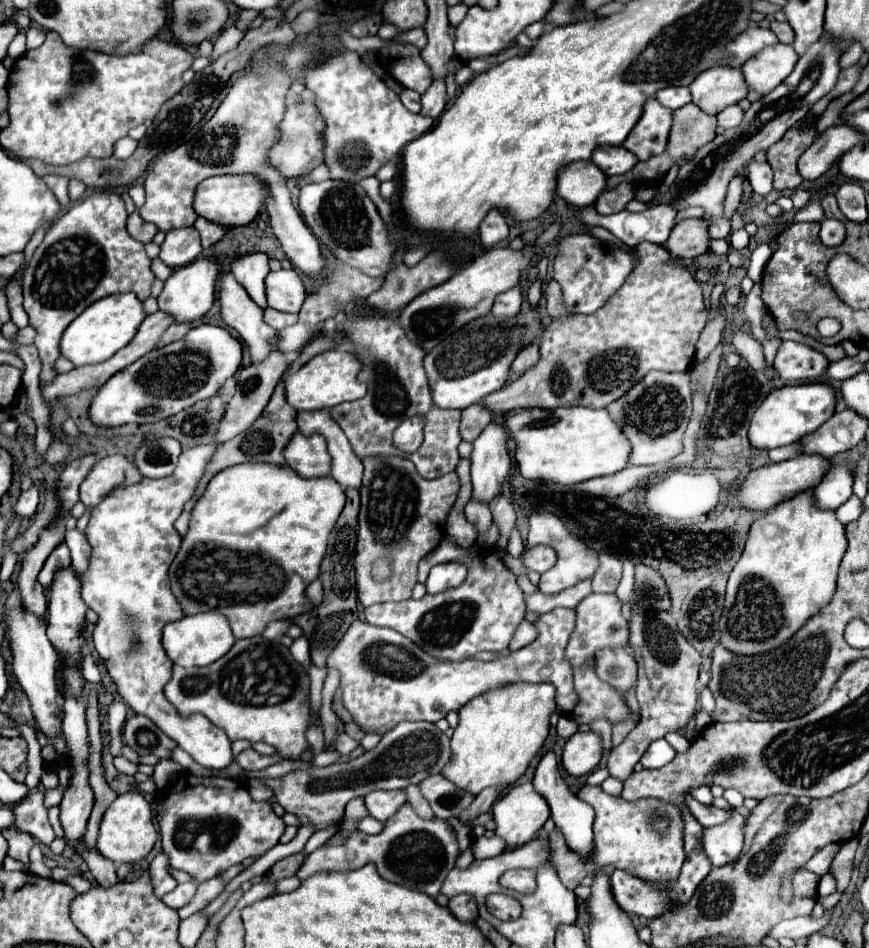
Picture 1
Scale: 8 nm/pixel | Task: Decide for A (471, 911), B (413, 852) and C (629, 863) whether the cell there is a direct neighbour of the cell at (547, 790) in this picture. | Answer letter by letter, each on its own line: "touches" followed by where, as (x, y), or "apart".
A: apart
B: apart
C: touches (592, 824)

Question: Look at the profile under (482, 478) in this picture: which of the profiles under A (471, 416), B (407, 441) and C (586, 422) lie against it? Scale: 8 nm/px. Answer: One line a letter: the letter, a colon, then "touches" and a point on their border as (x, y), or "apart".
A: touches (483, 429)
B: apart
C: touches (505, 427)

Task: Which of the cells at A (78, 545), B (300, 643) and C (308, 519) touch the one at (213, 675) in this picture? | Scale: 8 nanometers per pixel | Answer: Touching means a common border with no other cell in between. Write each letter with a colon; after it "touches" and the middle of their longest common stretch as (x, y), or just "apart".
A: apart
B: touches (295, 659)
C: touches (248, 637)

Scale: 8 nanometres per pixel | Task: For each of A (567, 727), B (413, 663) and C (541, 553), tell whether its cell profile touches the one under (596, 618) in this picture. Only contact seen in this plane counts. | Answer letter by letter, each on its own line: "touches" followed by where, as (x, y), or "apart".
A: touches (574, 719)
B: touches (570, 663)
C: apart

